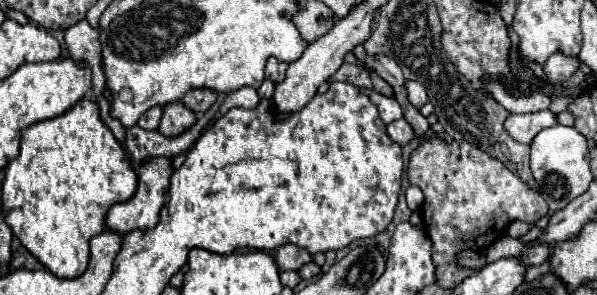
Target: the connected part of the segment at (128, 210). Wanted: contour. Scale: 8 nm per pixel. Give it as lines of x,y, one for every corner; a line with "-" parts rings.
153,157
147,161
147,165
141,165
137,169
137,191
135,195
125,201
123,205
113,205
107,213
107,227
117,233
129,233
133,229
149,229
159,223
159,211
167,201
167,185
173,173
173,165
169,157

